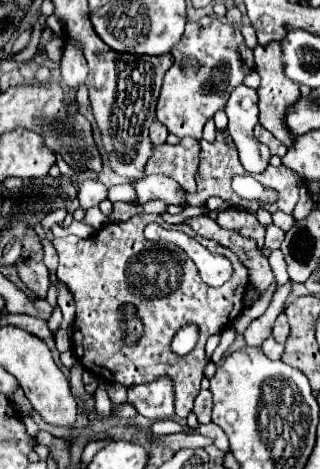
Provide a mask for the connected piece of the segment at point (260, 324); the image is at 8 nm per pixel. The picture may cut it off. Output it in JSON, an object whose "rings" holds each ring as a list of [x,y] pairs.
{"rings":[[[289,283],[283,285],[281,289],[277,289],[277,293],[275,293],[275,297],[273,297],[273,301],[269,305],[269,309],[245,329],[245,341],[247,341],[247,345],[259,347],[271,335],[271,327],[273,327],[277,315],[283,311],[283,303],[285,303],[289,291],[291,291]]]}

